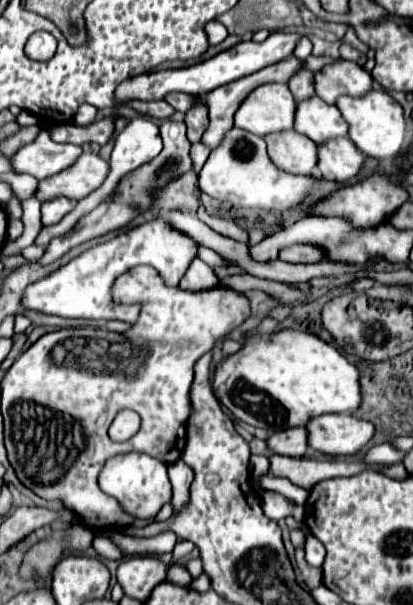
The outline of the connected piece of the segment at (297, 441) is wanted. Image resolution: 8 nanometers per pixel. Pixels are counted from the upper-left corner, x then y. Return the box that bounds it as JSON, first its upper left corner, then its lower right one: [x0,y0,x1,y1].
[267,428,307,458]

